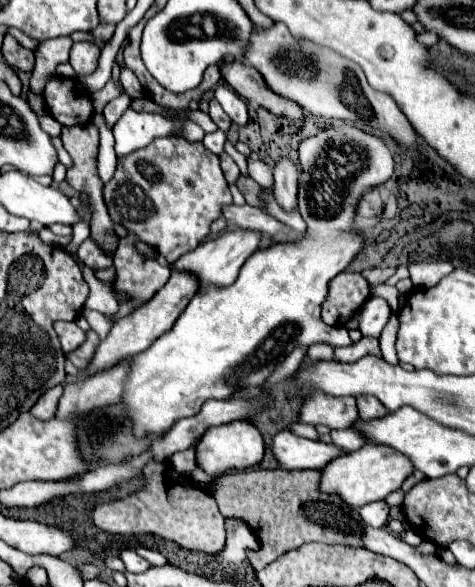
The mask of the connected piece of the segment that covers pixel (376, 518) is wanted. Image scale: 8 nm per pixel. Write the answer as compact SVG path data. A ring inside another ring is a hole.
M379 500L379 502L371 502L371 504L365 504L361 510L359 510L361 518L371 526L371 528L381 528L385 522L387 522L387 516L389 516L389 506L387 502Z

